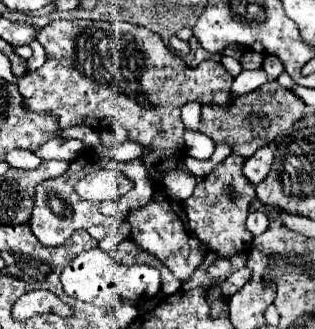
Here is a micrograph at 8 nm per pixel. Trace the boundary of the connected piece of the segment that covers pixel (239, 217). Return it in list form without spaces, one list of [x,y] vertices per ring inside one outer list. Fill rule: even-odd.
[[[240,155],[226,157],[222,163],[214,167],[210,175],[202,177],[194,193],[182,201],[182,207],[190,221],[190,229],[196,233],[198,241],[218,257],[232,257],[244,253],[252,243],[252,235],[246,229],[246,213],[250,199],[254,199],[256,195],[252,183],[242,175],[242,167],[244,157]],[[222,187],[234,187],[234,191],[238,191],[238,199],[226,199],[226,191],[222,191]]]

